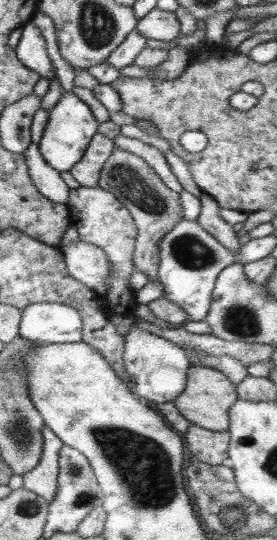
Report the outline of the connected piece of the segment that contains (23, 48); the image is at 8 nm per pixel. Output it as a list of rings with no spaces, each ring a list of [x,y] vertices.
[[[29,21],[23,26],[21,37],[16,47],[16,56],[21,63],[30,70],[36,71],[49,82],[55,79],[49,55],[47,55],[46,41],[41,29]]]

